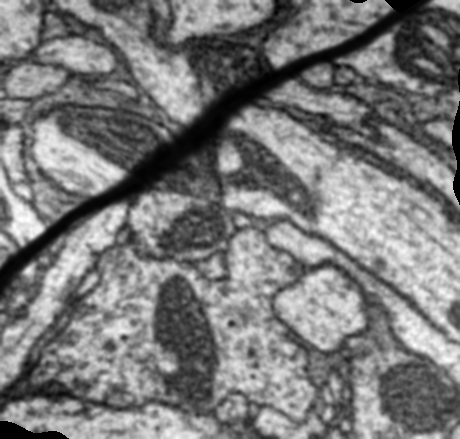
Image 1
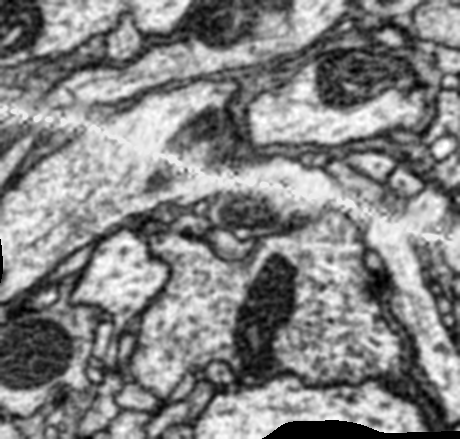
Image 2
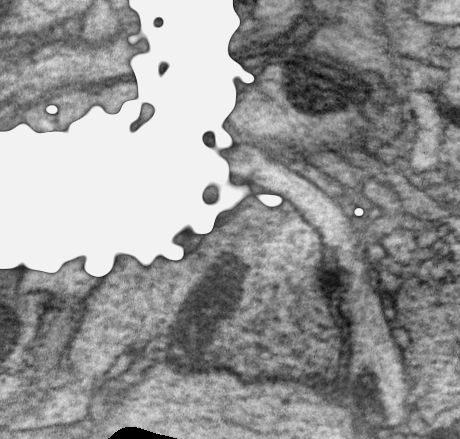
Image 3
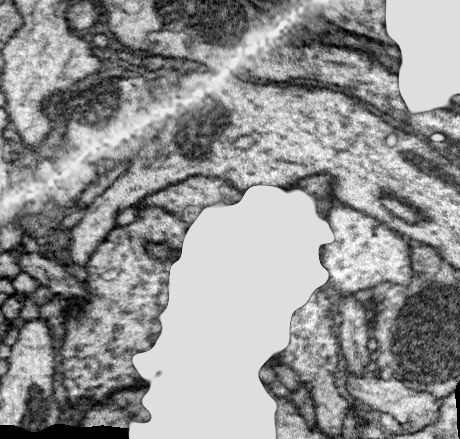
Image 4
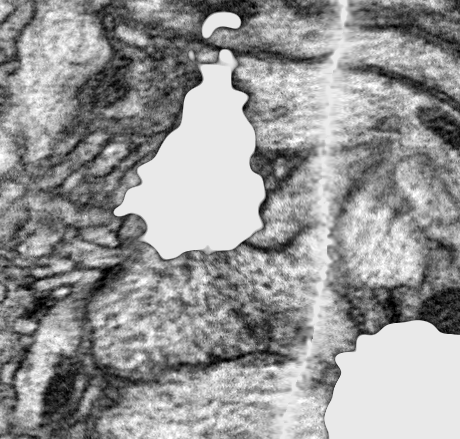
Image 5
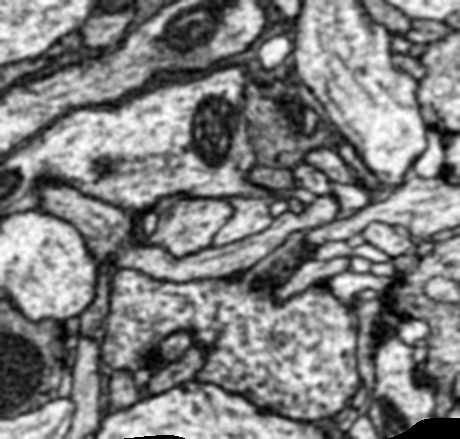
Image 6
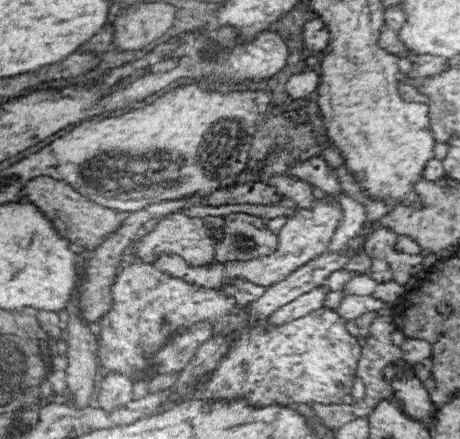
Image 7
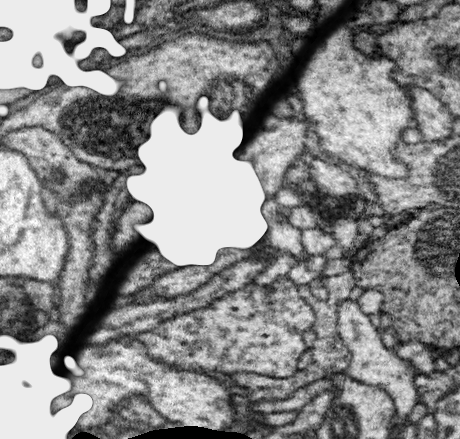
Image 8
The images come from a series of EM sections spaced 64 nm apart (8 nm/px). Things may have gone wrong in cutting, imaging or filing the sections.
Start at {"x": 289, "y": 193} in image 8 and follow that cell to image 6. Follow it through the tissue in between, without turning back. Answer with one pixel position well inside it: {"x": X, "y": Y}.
{"x": 353, "y": 198}

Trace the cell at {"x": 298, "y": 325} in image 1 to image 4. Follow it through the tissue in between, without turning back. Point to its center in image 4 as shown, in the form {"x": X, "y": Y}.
{"x": 360, "y": 254}

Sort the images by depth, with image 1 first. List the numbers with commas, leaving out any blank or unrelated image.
1, 2, 3, 4, 5, 6, 7, 8

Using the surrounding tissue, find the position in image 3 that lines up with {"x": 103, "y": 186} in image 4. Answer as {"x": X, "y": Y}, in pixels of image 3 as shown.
{"x": 300, "y": 171}

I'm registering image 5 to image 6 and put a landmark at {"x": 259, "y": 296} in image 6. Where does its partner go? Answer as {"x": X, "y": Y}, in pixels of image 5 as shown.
{"x": 185, "y": 264}

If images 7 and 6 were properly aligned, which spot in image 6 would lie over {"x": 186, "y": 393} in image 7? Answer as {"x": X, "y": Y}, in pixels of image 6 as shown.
{"x": 187, "y": 375}

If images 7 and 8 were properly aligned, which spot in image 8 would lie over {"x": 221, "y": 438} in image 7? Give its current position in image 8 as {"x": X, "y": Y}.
{"x": 165, "y": 388}

